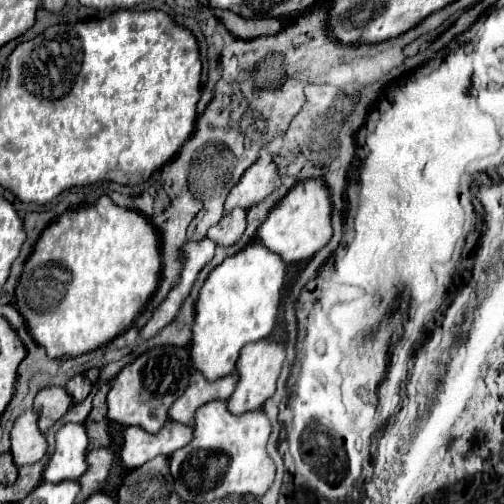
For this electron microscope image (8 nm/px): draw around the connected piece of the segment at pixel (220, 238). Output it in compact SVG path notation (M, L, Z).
M235 209L229 215L225 215L215 227L211 227L207 237L217 245L229 247L243 235L243 231L245 231L245 213L243 209Z

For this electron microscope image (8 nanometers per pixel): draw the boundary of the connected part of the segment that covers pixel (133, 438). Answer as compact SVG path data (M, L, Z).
M167 421L159 433L147 433L143 427L127 427L125 443L121 449L121 461L127 469L137 469L157 455L169 457L175 449L181 449L191 441L193 427L179 425L179 421Z

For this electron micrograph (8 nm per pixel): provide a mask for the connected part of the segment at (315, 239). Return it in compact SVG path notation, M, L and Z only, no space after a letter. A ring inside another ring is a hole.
M305 179L299 181L267 215L265 223L257 231L257 239L281 255L285 263L305 261L311 259L319 249L323 249L331 239L331 193L327 185L323 185L323 179Z

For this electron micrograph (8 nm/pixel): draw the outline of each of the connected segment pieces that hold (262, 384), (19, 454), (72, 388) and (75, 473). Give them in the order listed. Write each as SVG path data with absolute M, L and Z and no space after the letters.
M257 341L257 343L245 345L237 361L239 383L227 401L227 407L231 409L231 413L247 413L253 409L261 409L263 403L275 395L275 383L279 379L283 361L285 361L285 347L281 343Z
M33 409L23 413L11 431L11 455L17 467L33 465L47 453L47 441L37 427L37 415Z
M75 375L73 379L67 381L65 389L67 389L67 393L71 393L73 403L81 403L91 393L91 383L87 381L85 375Z
M67 423L57 431L57 451L51 455L43 481L59 483L65 479L79 479L87 473L87 445L89 437L83 425Z

